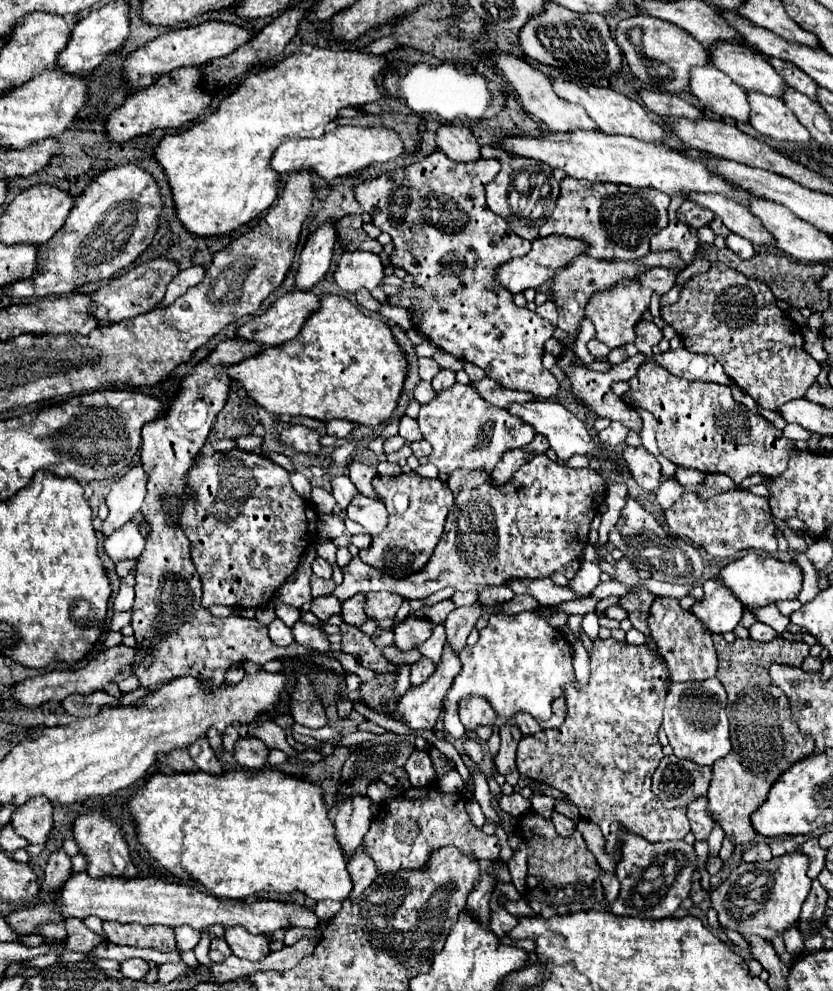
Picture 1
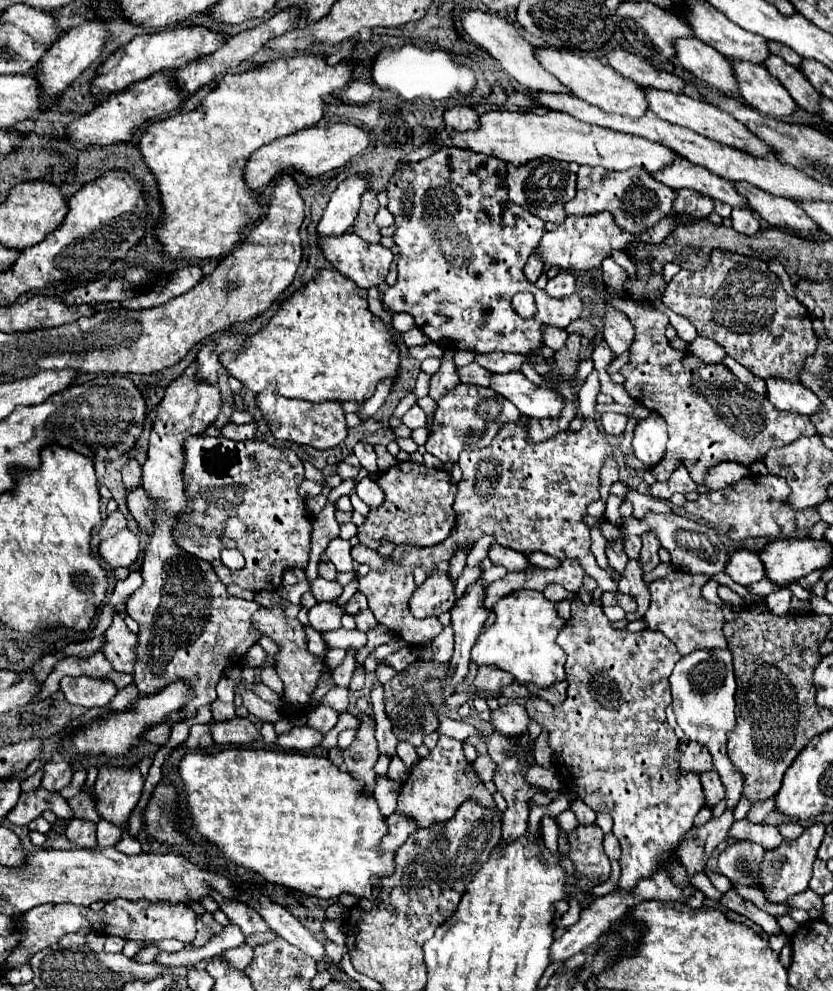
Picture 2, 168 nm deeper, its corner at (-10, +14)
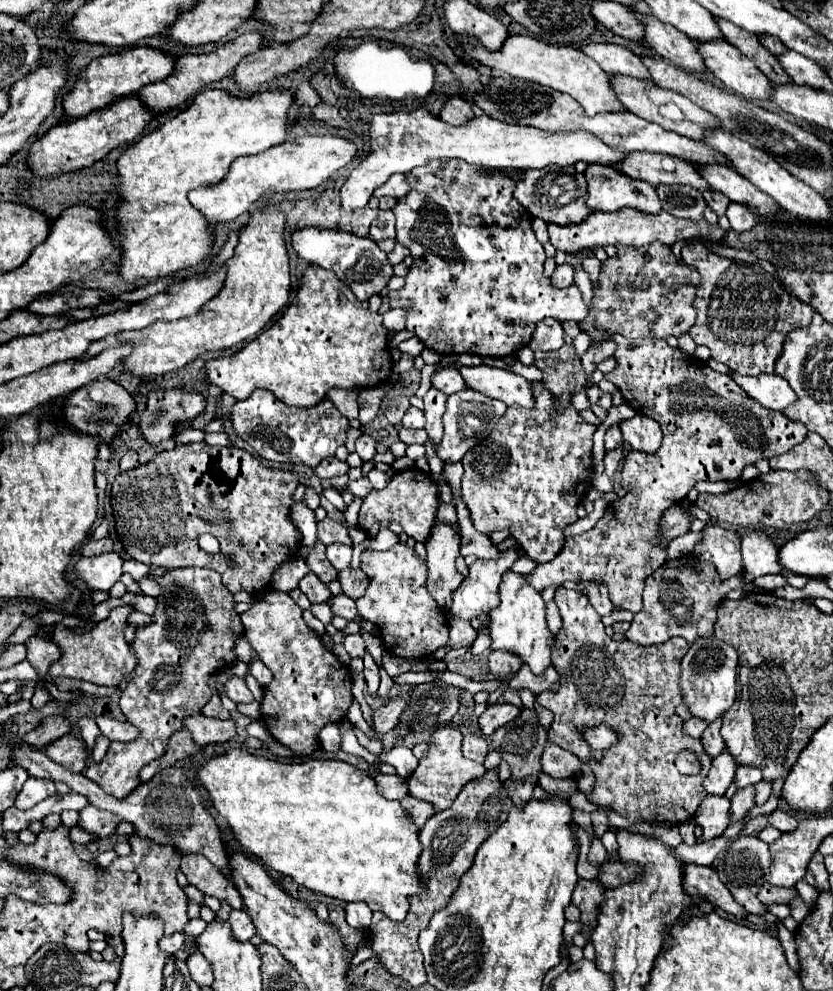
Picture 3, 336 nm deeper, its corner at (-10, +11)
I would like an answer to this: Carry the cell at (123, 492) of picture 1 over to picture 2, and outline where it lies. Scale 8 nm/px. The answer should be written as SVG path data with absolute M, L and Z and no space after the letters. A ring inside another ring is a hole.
M118 510L118 512L110 514L110 516L104 520L104 524L102 524L102 528L100 528L100 538L104 540L104 538L108 538L108 536L114 536L114 534L116 534L118 530L122 530L122 528L126 528L126 516L120 514L120 510Z

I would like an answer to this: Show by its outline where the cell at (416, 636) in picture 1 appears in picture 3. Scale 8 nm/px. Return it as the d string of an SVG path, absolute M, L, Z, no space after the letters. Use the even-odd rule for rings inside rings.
M436 521L430 541L426 541L428 551L428 591L438 601L442 609L450 609L452 593L462 583L462 573L456 571L454 561L460 555L458 531L450 523Z

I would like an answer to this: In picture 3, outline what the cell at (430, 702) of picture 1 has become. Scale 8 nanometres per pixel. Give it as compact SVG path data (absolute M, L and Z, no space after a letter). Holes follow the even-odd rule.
M516 543L508 551L502 551L502 557L498 557L498 561L476 559L470 565L468 577L456 589L450 611L456 617L470 621L472 617L488 613L492 607L496 607L500 603L498 601L500 579L512 567L512 563L520 557L518 551L520 551L520 545Z

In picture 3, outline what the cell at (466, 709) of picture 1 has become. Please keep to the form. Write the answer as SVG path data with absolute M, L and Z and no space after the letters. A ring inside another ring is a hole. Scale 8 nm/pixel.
M490 653L488 667L494 675L506 677L510 673L516 673L522 667L522 661L518 661L518 657L514 657L514 653Z

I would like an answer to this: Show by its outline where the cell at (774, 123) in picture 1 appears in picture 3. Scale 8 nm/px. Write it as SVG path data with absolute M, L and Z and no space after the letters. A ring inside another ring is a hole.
M702 41L698 43L698 53L702 55L708 71L716 75L730 91L746 99L772 99L772 83L768 77L762 75L762 71L758 71L758 67L728 41Z

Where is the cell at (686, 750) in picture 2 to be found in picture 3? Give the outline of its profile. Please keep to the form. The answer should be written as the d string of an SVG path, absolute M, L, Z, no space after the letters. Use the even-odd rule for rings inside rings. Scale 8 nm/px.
M718 717L718 721L712 721L706 727L706 731L702 733L702 745L710 757L716 757L724 749L724 739L720 735L720 727L722 727L722 719Z

